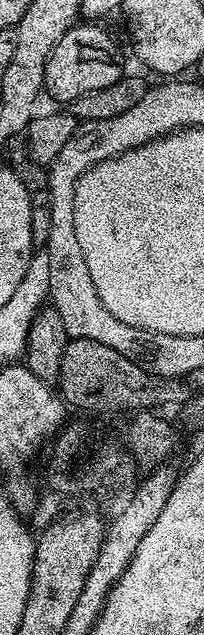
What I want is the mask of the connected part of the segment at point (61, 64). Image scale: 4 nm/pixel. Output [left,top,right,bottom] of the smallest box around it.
[44,24,123,104]

